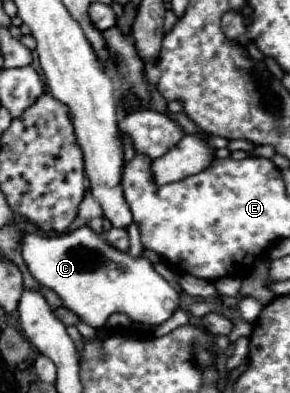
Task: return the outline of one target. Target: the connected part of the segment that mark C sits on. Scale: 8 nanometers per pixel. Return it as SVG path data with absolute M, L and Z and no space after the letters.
M88 226L64 236L26 234L22 238L22 256L30 274L42 286L54 290L68 310L94 328L102 328L114 312L130 316L132 322L156 326L166 322L180 304L178 290L154 270L150 260L132 258L112 248Z

